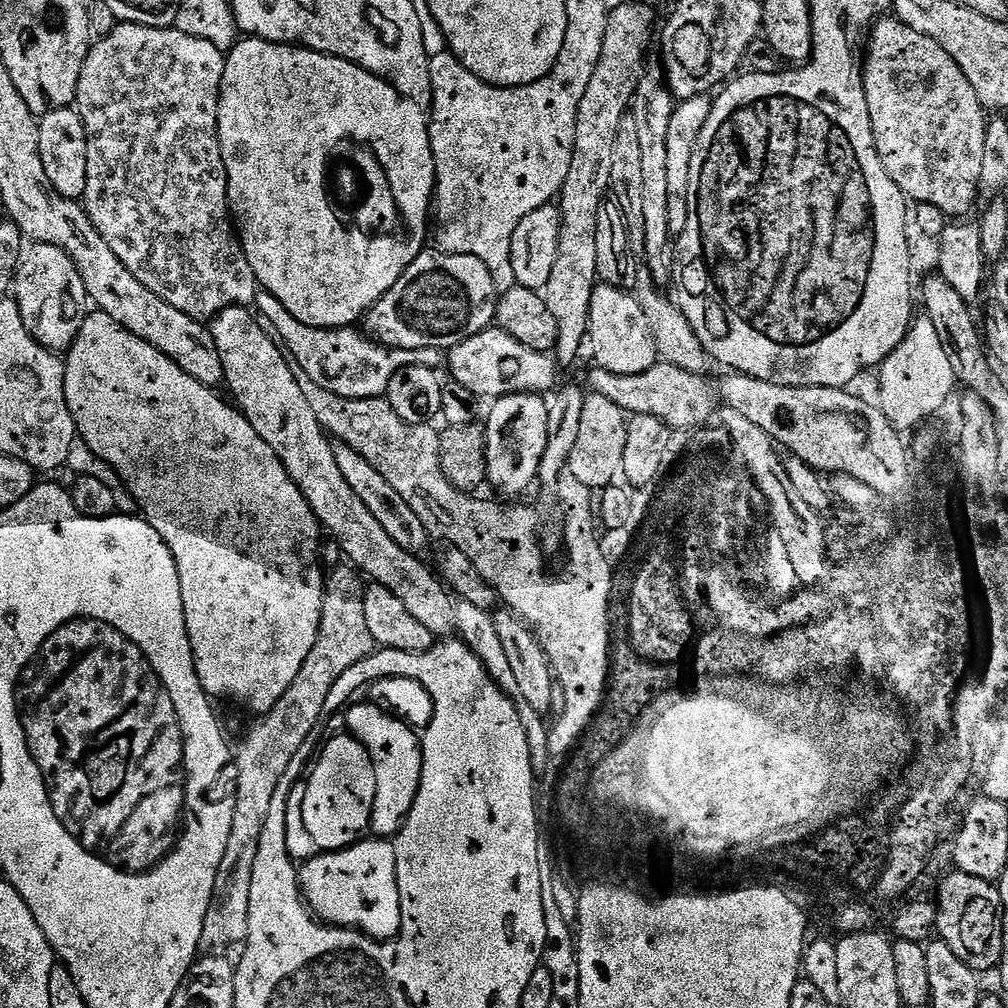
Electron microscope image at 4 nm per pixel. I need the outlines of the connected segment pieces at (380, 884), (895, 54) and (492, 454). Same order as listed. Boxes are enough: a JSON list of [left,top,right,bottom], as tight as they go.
[[298,839,402,942],[862,18,989,218],[486,392,549,496]]

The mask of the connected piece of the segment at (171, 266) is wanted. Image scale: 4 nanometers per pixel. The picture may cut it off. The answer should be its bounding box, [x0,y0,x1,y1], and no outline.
[74,24,258,322]

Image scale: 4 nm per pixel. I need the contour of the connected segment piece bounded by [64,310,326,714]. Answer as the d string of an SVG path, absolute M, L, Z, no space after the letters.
M96 310L86 316L76 341L66 352L64 389L66 406L70 406L70 414L76 423L77 437L84 440L86 446L90 446L94 454L98 454L98 458L102 458L115 470L119 483L125 484L129 494L136 499L143 519L147 520L150 526L154 526L154 530L158 530L158 534L164 539L174 558L178 570L178 582L182 590L186 630L194 654L196 673L205 692L213 698L221 696L224 700L233 700L234 703L241 704L252 712L267 714L276 705L278 698L282 698L282 694L286 694L286 690L294 686L294 678L298 678L298 670L302 670L302 662L306 662L306 658L310 658L310 650L314 650L319 624L322 622L326 581L326 572L320 557L322 525L317 520L312 507L306 502L302 490L292 481L286 466L282 466L278 454L274 454L274 450L270 450L270 446L266 446L266 442L258 438L258 430L250 426L250 422L242 415L239 408L233 406L227 399L224 401L222 397L216 396L220 394L207 388L202 382L190 378L190 374L182 370L182 366L178 366L166 354L150 346L150 342L130 334L130 330L114 322L114 318L110 318L102 311Z

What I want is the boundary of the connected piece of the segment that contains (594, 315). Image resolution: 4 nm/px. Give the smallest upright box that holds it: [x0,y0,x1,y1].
[586,283,658,376]

